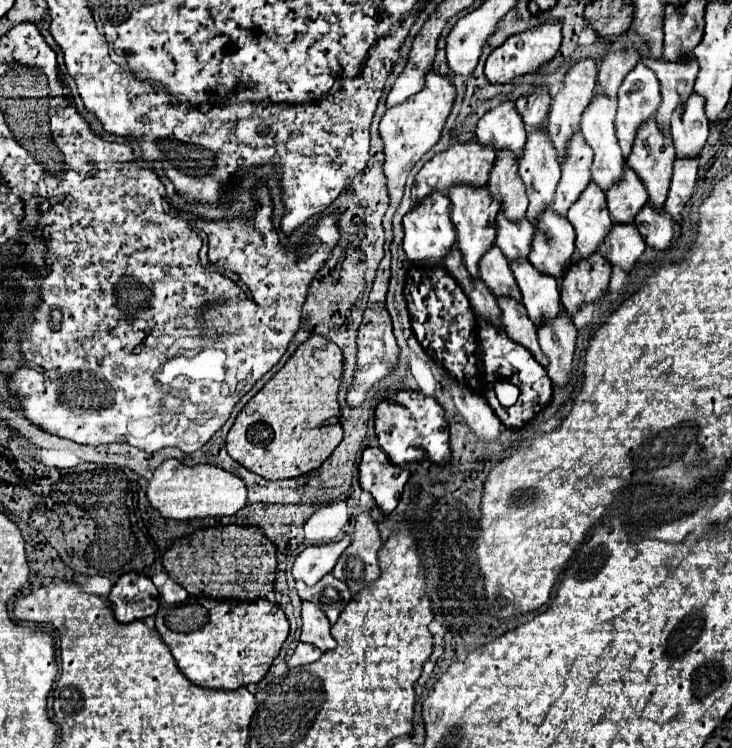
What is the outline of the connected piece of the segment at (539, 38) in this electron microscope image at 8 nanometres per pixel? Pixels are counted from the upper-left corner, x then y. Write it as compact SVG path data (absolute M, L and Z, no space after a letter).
M545 23L531 31L527 29L525 33L517 33L489 55L487 65L485 65L485 77L489 79L489 83L499 85L499 83L509 83L517 77L535 73L541 65L545 65L547 61L555 57L559 47L561 47L561 25L557 23Z

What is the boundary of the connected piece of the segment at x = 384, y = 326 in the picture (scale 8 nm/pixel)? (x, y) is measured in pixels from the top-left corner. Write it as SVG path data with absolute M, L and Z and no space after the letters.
M379 271L377 277L375 277L373 291L369 295L369 303L367 303L367 309L365 309L365 315L363 315L363 321L361 321L361 327L359 327L359 337L357 337L359 353L357 353L355 381L353 381L353 385L351 385L349 393L347 393L349 407L363 405L367 391L375 383L379 383L381 379L385 379L387 375L391 375L397 369L397 363L399 363L399 345L395 341L393 329L391 329L391 319L389 319L389 313L387 313L387 307L385 307L387 289L389 289L387 271Z

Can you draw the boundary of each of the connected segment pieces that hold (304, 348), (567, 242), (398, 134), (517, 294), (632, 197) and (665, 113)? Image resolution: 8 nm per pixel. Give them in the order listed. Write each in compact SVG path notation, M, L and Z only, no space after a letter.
M311 335L305 343L297 347L291 359L283 365L279 373L273 375L271 381L263 385L263 389L247 401L247 405L237 415L229 435L227 435L227 453L247 467L249 471L265 477L265 479L289 479L297 475L305 475L311 469L317 469L339 445L343 439L341 417L337 391L343 379L343 351L323 335Z
M551 209L545 217L537 221L533 237L533 255L529 255L531 265L555 279L561 279L569 269L575 253L575 233L567 217L557 217Z
M431 73L427 77L425 89L421 89L419 93L409 97L409 101L405 101L405 105L397 105L397 109L389 109L383 115L383 119L379 123L379 133L385 143L383 173L385 173L387 191L389 191L389 209L383 217L383 219L387 219L387 229L391 227L391 217L393 217L397 205L401 203L403 187L405 187L405 179L407 179L409 171L439 141L445 119L453 107L453 99L455 99L455 87L445 77Z
M493 245L493 249L489 249L489 253L485 253L485 257L481 259L481 281L495 293L495 297L509 295L521 303L521 291L517 289L517 281L497 245Z
M627 167L625 169L625 183L617 185L617 189L609 189L607 203L609 203L609 213L615 223L635 223L637 213L645 207L645 187L641 181L637 181L637 175Z
M641 59L649 69L655 71L659 83L661 83L661 109L657 111L657 125L663 133L671 129L671 115L677 107L685 105L689 95L693 93L693 83L697 77L697 61L689 63L671 63L663 59Z

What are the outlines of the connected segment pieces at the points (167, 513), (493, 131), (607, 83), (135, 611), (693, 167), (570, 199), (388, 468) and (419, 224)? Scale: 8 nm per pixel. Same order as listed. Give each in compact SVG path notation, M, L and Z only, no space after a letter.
M177 459L163 461L149 481L147 487L149 503L167 519L195 519L195 517L215 517L233 515L247 503L247 487L241 477L215 467L215 465L193 465L187 467Z
M503 103L481 117L477 123L477 143L493 147L495 151L509 149L517 159L521 159L527 143L527 131L513 103Z
M637 51L605 55L597 73L597 89L603 91L607 97L615 99L619 85L623 83L625 75L633 69L633 65L637 65L637 61L639 61Z
M141 573L121 575L109 595L109 601L117 621L121 623L145 619L159 611L159 591L153 581Z
M675 161L671 189L663 209L677 223L681 223L681 213L693 195L695 179L697 179L697 161Z
M575 133L573 141L569 141L565 159L561 161L561 181L555 191L555 201L551 205L551 209L557 215L567 215L569 207L579 199L579 195L591 183L589 175L591 161L593 161L593 151L589 151L589 145L585 145L581 133Z
M367 447L359 465L359 479L363 491L371 493L383 515L389 515L409 481L409 471L391 463L379 447Z
M435 193L433 197L425 199L425 205L421 209L411 209L403 217L403 227L405 227L405 241L403 249L411 265L443 265L445 257L453 249L455 233L453 225L449 225L449 199L443 193Z

